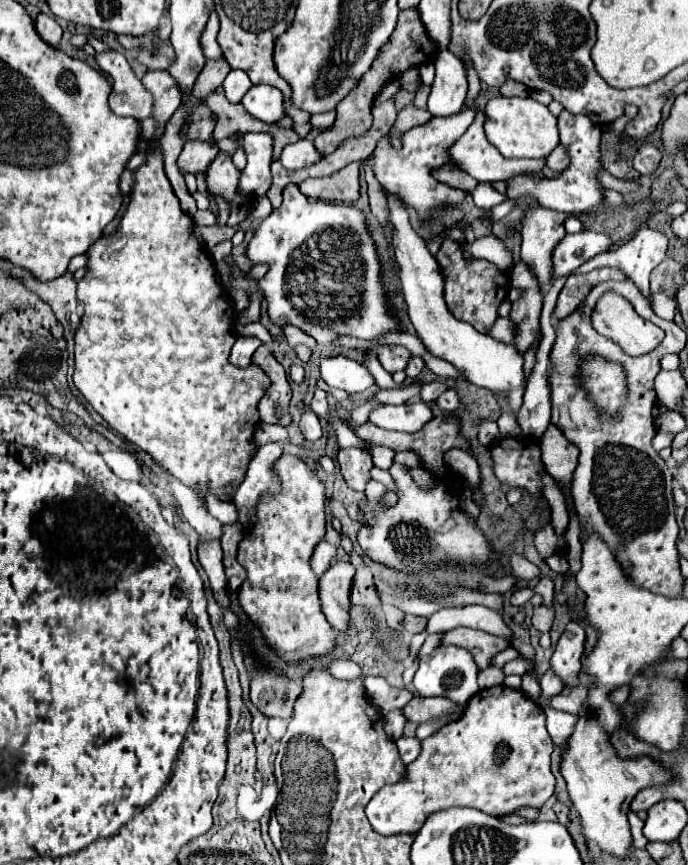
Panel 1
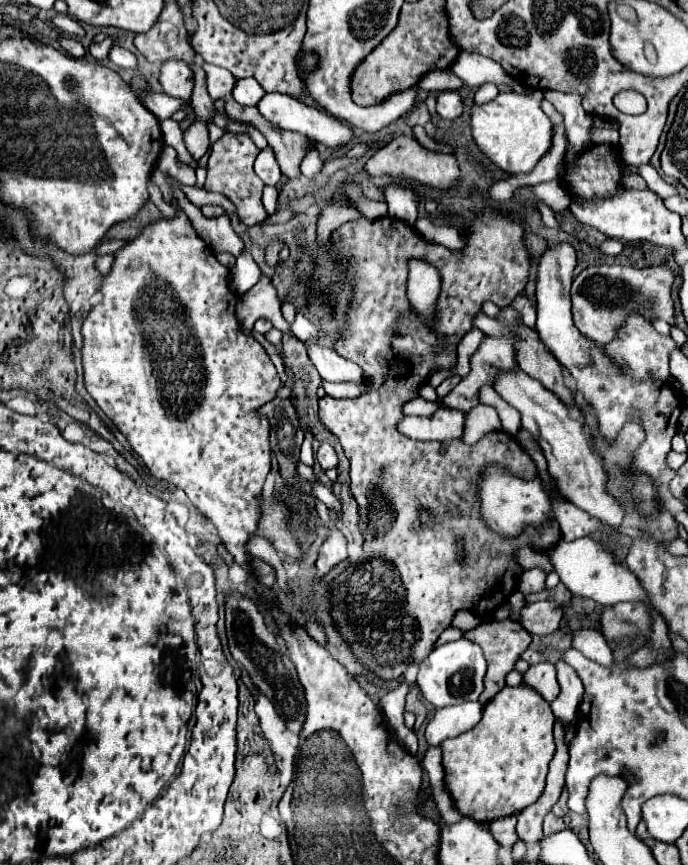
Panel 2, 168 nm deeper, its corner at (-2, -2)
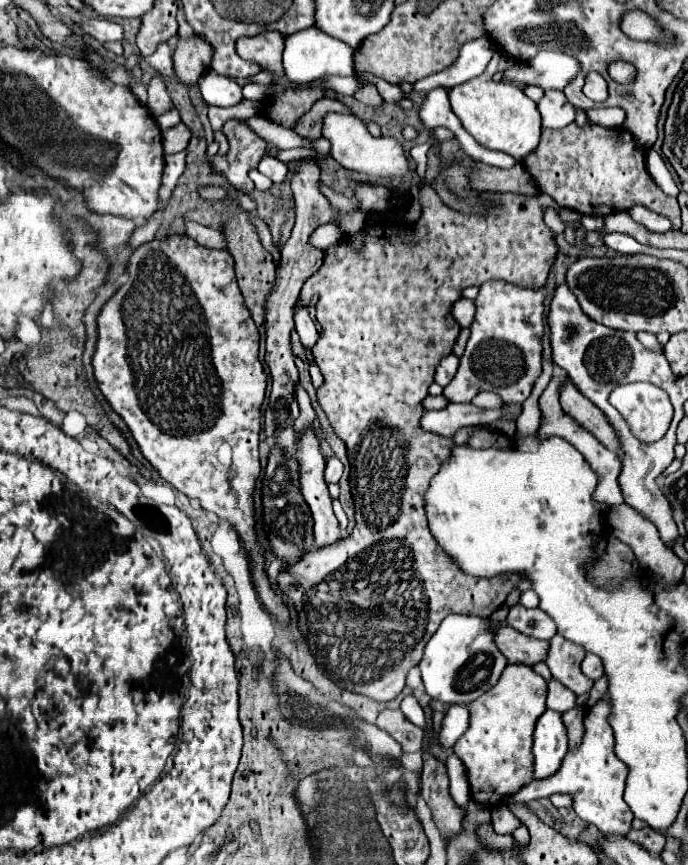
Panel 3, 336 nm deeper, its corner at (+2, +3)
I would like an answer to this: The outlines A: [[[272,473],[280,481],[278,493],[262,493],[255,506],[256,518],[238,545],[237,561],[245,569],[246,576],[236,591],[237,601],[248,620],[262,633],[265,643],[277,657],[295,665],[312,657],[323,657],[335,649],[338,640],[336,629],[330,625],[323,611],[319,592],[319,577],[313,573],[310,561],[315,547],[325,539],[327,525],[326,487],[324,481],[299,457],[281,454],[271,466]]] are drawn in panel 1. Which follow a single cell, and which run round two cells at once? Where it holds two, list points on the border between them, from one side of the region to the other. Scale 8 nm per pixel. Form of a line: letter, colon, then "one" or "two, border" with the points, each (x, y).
A: one

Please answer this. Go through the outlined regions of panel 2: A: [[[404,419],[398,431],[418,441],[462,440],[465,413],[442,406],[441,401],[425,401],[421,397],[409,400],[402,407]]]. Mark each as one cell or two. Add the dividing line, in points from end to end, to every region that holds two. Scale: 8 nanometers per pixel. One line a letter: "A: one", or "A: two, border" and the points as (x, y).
A: two, border (442, 407), (429, 416), (404, 416)

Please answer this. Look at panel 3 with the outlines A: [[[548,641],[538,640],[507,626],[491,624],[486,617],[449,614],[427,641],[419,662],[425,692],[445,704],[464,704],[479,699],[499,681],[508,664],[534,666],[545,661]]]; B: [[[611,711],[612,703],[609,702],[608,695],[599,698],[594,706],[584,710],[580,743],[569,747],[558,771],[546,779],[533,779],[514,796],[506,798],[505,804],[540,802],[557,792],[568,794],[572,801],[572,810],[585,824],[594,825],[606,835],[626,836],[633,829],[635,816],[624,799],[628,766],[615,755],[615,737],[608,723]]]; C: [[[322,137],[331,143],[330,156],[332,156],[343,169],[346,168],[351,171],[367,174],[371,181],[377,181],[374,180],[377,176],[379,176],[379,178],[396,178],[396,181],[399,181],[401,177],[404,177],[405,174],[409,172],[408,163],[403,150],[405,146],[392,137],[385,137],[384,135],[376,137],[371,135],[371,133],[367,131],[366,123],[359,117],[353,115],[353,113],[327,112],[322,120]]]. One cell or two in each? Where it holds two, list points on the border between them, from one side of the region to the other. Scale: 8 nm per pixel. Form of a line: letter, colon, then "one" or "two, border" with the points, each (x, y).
A: two, border (495, 626), (491, 631), (494, 644), (508, 663)
B: one
C: one

